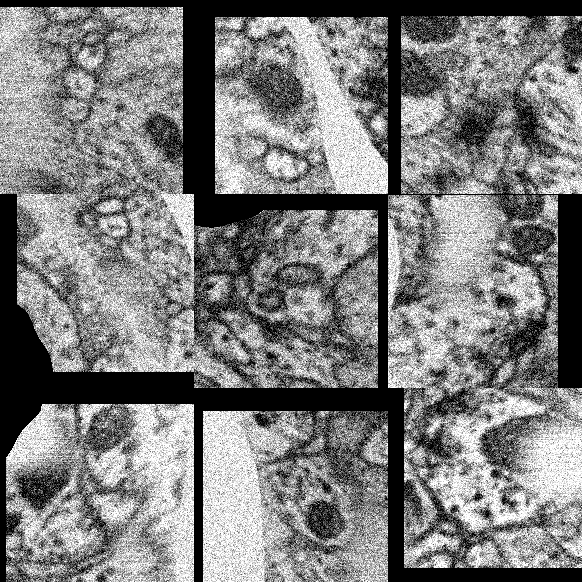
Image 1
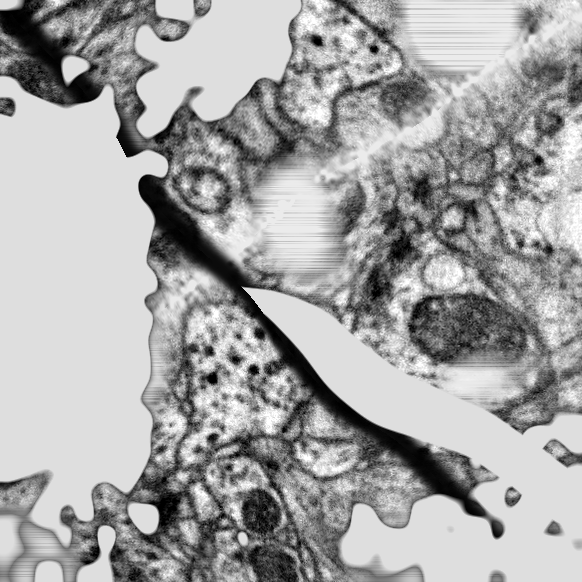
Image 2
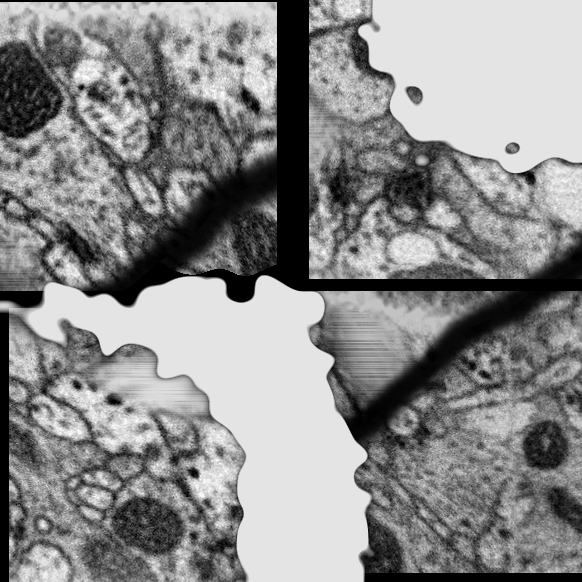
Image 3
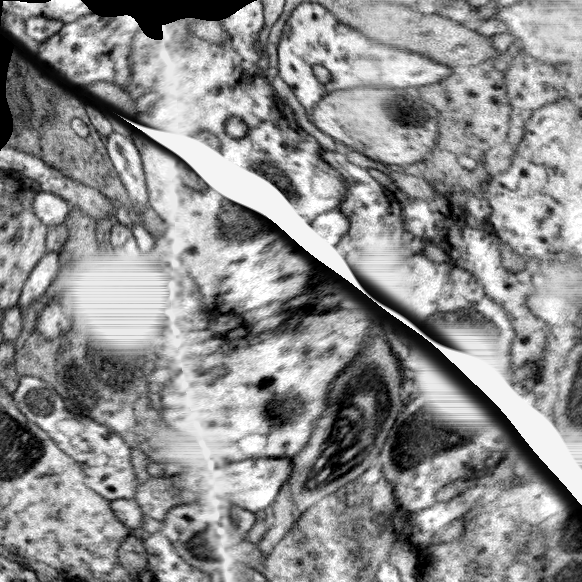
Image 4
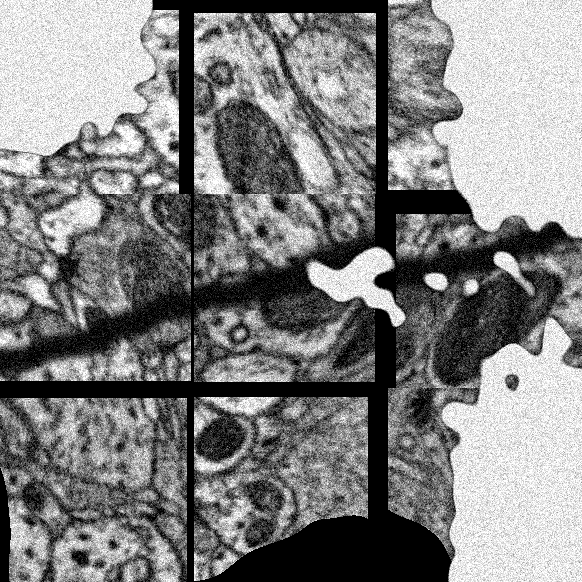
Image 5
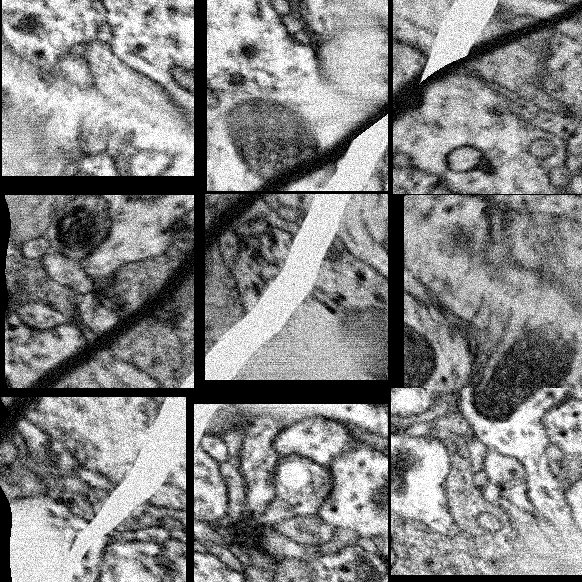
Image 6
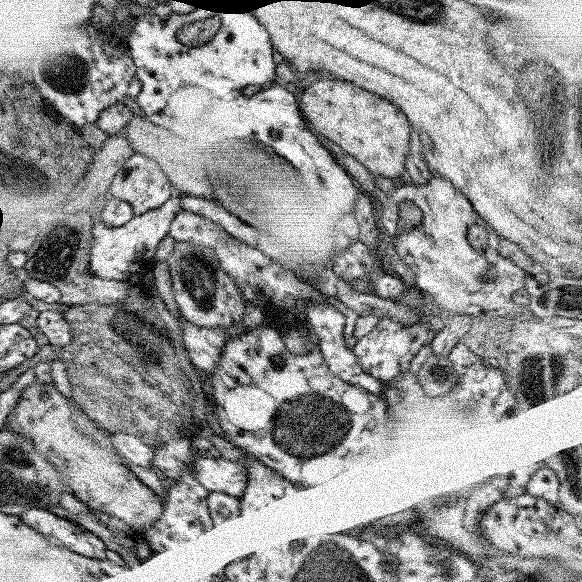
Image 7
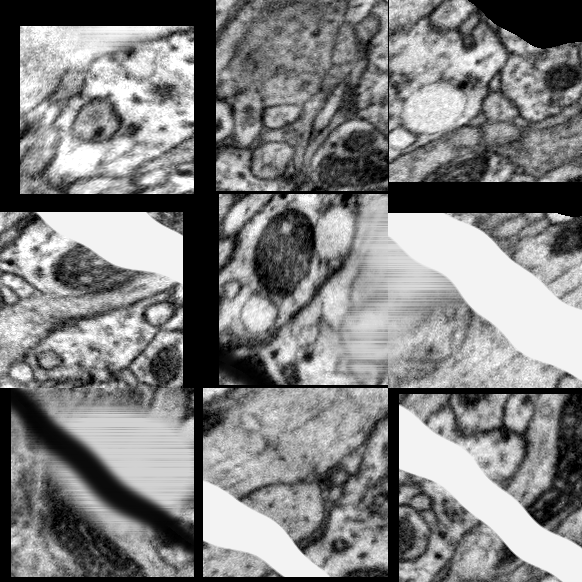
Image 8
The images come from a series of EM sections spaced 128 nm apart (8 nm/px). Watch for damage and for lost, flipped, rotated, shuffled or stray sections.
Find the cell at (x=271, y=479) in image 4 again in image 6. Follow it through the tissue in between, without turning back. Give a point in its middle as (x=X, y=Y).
(x=321, y=440)

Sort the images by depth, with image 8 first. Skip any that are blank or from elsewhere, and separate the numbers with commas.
8, 7, 6, 5, 4, 3, 2, 1

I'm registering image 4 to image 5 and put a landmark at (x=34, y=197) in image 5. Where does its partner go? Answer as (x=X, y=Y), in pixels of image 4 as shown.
(x=41, y=242)

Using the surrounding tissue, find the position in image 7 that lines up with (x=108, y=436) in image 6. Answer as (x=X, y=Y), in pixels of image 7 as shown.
(x=73, y=464)

